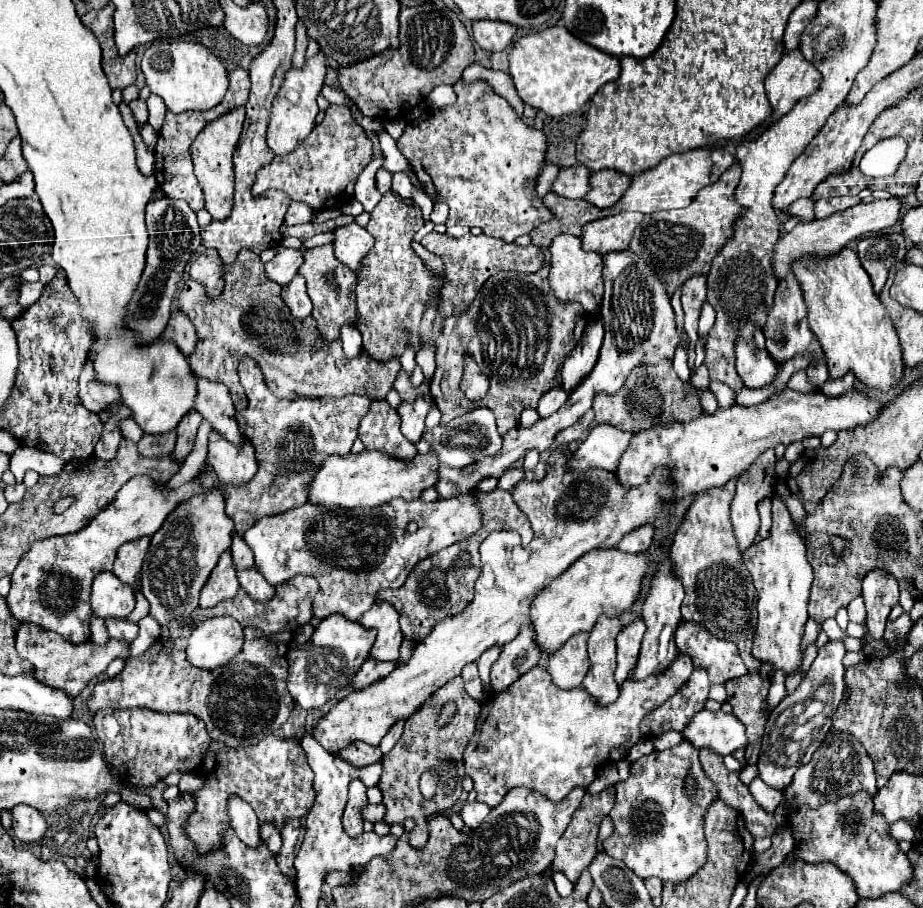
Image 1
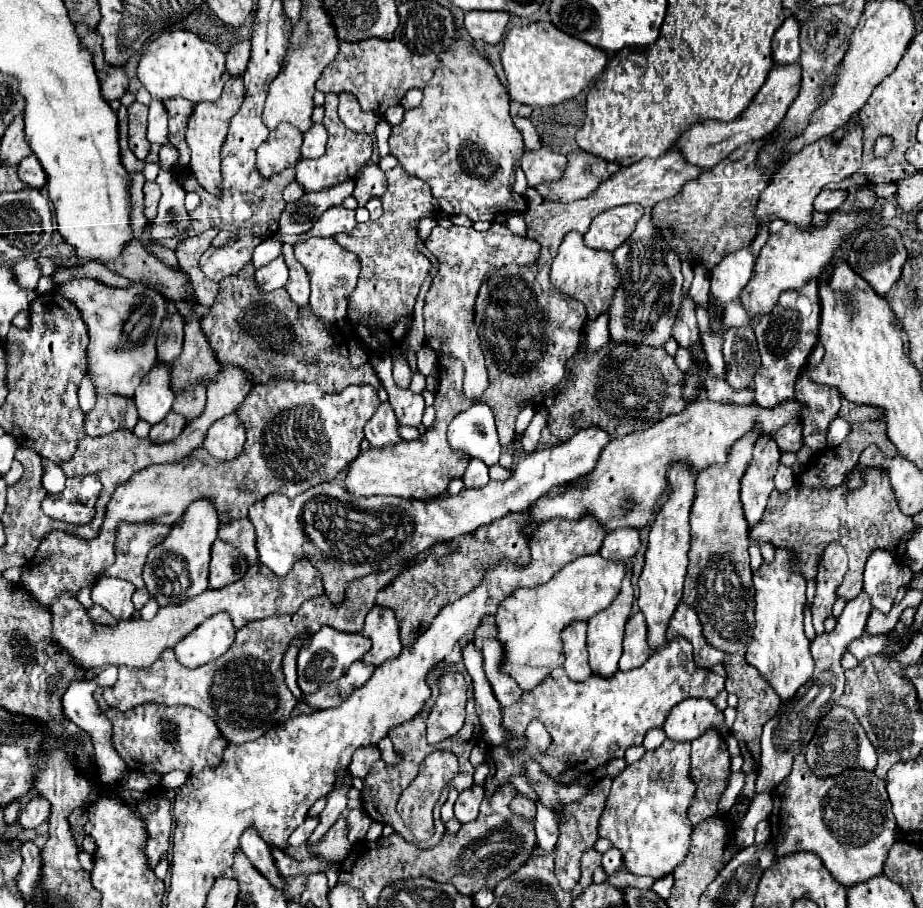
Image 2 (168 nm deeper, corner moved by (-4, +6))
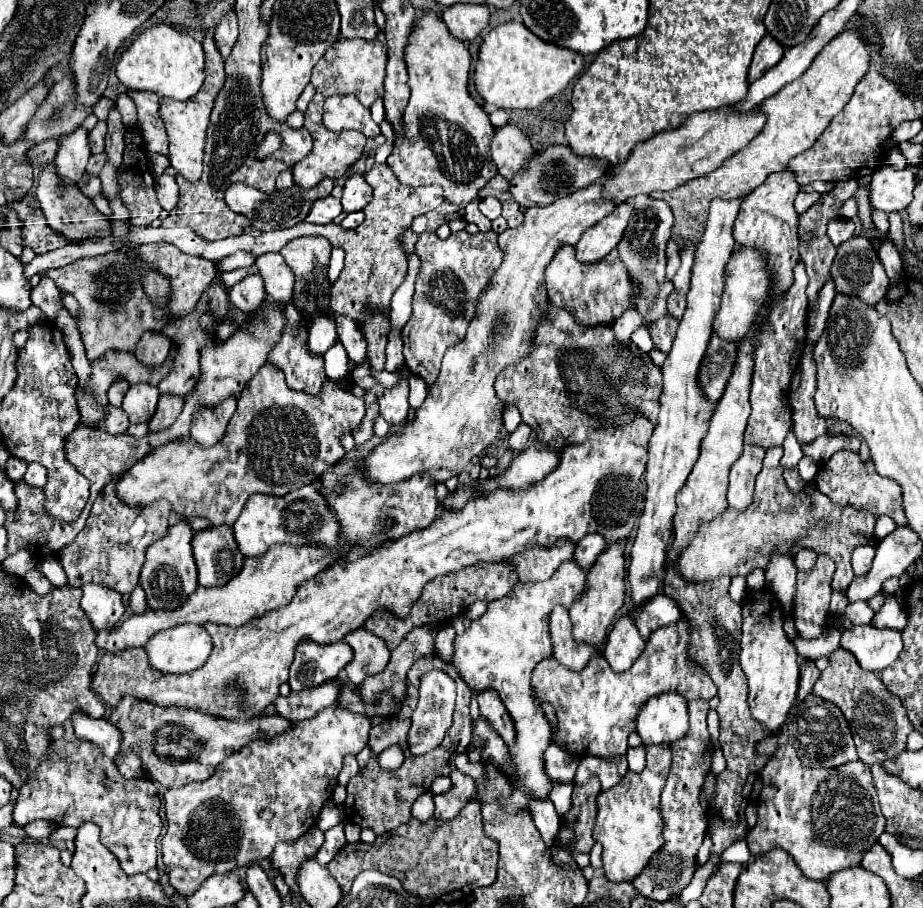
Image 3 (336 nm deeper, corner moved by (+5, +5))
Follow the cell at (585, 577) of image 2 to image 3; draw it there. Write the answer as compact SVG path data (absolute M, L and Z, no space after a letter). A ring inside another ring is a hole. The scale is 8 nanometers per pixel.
M566 561L546 581L518 581L508 595L490 601L488 611L474 619L468 631L454 637L454 653L448 663L458 671L472 691L480 693L482 689L496 689L506 711L510 713L510 719L514 721L516 739L514 745L508 745L514 765L514 773L508 777L512 793L506 799L498 799L506 813L530 809L530 799L548 799L552 791L552 781L544 771L544 751L550 745L550 725L530 695L530 679L534 667L552 655L548 631L550 609L554 605L570 607L584 587L586 571L578 569L574 561Z

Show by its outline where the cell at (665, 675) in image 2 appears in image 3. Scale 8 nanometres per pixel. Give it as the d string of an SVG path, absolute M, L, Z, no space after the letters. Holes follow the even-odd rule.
M686 617L674 625L656 629L648 637L648 645L634 665L624 673L614 673L600 653L588 661L582 671L572 671L560 665L554 657L536 665L532 675L534 701L548 701L556 709L558 733L556 745L570 745L572 755L590 755L590 741L596 739L596 757L626 755L626 739L634 731L634 717L642 701L652 695L674 691L686 699L710 701L716 695L716 685L708 673L688 659L690 623Z

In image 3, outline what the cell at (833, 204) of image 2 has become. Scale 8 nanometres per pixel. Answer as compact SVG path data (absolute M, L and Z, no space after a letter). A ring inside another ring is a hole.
M798 193L796 201L794 201L794 209L798 209L798 213L804 213L810 205L814 205L814 201L818 201L820 193Z

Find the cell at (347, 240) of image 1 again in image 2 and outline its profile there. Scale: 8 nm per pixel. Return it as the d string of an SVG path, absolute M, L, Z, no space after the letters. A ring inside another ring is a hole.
M335 206L335 208L329 208L327 214L323 214L315 228L305 234L309 238L313 236L319 236L319 238L333 238L335 234L349 234L357 228L357 220L355 220L355 210L347 210L343 206Z

